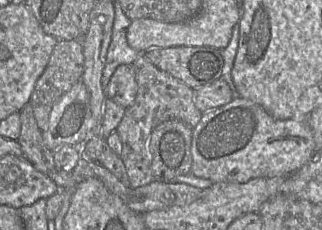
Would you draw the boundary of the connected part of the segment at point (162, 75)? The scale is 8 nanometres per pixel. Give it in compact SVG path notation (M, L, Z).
M144 54L132 63L138 86L134 103L126 109L117 131L123 143L120 155L130 180L130 186L137 188L155 180L151 170L150 138L153 129L168 120L180 120L191 128L200 122L203 113L195 106L194 90L165 71L157 68Z

